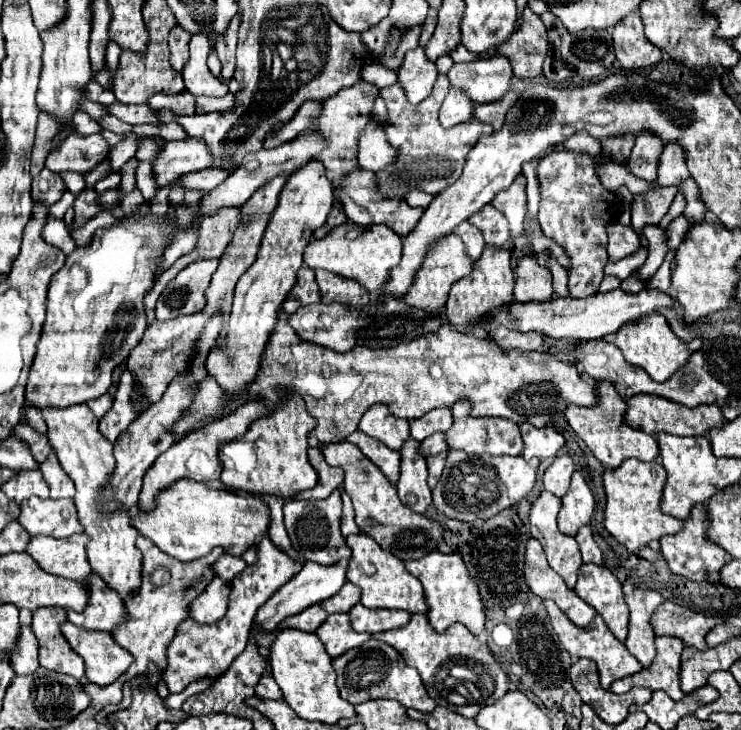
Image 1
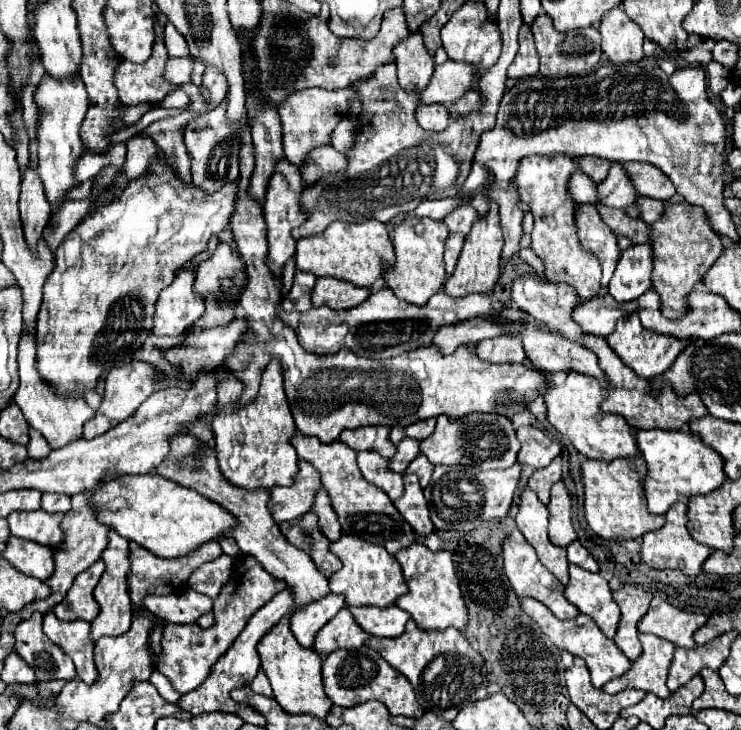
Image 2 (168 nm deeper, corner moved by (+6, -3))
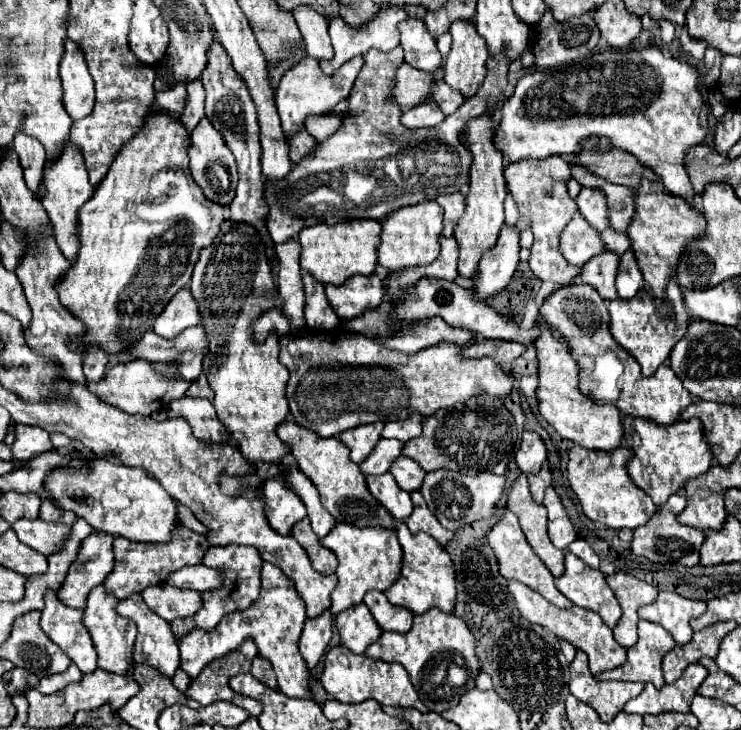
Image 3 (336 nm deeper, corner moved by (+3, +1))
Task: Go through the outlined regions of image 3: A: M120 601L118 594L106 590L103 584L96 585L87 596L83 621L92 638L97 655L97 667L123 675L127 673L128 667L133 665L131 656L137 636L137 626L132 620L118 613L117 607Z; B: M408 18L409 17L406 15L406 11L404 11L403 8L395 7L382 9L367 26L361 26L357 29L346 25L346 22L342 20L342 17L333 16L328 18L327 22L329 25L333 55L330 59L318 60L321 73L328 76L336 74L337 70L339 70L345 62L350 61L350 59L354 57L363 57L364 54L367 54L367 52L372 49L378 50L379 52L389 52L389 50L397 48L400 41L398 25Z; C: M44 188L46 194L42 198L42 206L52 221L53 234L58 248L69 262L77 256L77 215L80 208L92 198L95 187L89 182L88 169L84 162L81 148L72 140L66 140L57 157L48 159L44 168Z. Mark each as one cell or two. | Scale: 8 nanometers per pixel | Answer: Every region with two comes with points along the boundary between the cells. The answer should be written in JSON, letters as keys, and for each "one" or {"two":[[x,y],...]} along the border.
{"A":"one","B":"one","C":"one"}

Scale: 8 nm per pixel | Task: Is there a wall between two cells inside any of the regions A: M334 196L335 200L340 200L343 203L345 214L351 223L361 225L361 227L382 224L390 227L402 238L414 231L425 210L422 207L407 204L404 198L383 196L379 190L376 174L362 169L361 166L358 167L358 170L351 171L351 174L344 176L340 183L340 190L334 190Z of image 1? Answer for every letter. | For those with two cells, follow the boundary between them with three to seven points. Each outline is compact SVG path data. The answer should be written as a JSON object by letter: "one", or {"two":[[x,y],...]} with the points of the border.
{"A":"one"}

